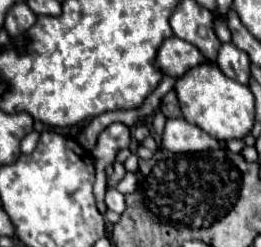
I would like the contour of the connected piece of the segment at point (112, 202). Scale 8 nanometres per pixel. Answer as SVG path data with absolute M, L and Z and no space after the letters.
M113 185L107 187L105 203L107 203L107 207L109 207L111 211L115 211L115 213L123 213L123 209L125 209L125 199L123 199L123 195L121 195Z

